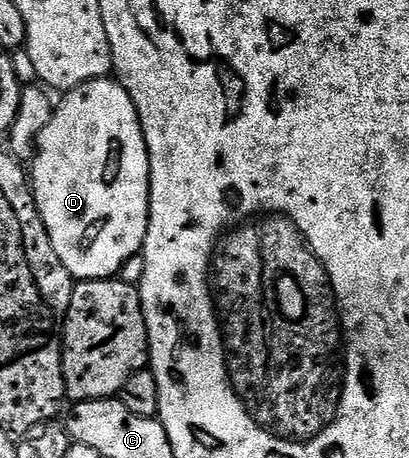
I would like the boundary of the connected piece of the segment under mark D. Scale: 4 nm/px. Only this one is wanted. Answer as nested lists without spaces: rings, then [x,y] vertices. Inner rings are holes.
[[[113,77],[92,79],[86,83],[80,83],[73,90],[64,92],[60,99],[61,104],[59,101],[54,106],[50,123],[37,137],[36,155],[31,162],[33,199],[37,202],[37,212],[41,215],[41,220],[47,229],[49,240],[59,257],[59,261],[63,261],[63,265],[69,270],[74,280],[112,279],[120,272],[121,267],[127,261],[131,261],[131,257],[142,254],[147,237],[147,225],[149,224],[149,150],[145,144],[141,122],[131,97]]]

